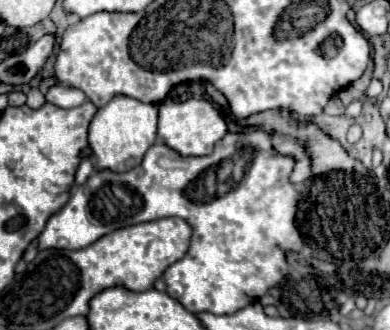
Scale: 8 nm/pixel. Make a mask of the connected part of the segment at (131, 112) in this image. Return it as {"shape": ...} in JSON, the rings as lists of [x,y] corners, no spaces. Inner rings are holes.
{"shape":[[[115,96],[93,116],[87,140],[91,154],[95,156],[97,170],[133,170],[137,164],[141,164],[147,148],[157,140],[157,106],[133,100],[129,96]]]}

